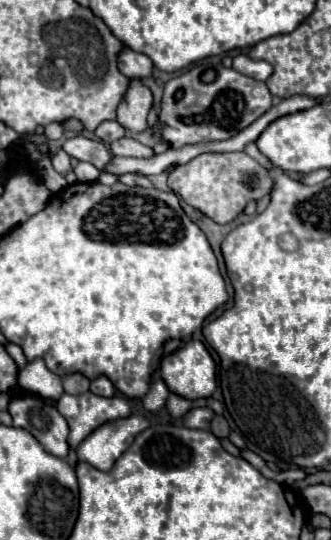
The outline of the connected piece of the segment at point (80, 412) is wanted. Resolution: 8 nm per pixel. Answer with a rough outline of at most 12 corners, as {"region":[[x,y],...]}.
{"region":[[63,393],[55,407],[73,449],[99,425],[131,415],[127,397]]}

